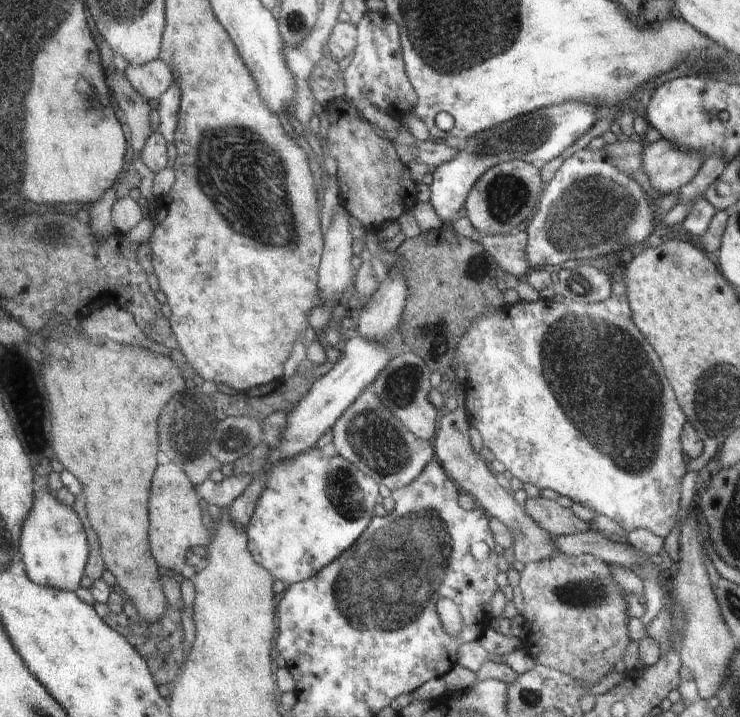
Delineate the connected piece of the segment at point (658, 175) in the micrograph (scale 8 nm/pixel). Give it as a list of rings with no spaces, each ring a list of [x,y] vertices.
[[[665,138],[643,146],[641,165],[660,196],[676,193],[692,181],[702,166],[701,155],[685,153]]]

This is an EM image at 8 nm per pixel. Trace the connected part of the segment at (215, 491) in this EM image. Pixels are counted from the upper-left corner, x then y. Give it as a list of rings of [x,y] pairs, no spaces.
[[[242,474],[240,477],[233,475],[218,482],[208,478],[200,485],[200,494],[208,504],[216,504],[223,510],[227,510],[232,501],[238,498],[241,492],[244,492],[250,480],[252,480],[252,474]]]

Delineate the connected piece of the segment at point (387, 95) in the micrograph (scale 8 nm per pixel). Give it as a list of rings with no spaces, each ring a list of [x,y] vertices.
[[[368,10],[357,24],[356,30],[357,43],[354,49],[354,57],[343,76],[346,98],[350,99],[354,106],[360,99],[366,99],[372,106],[396,119],[403,117],[408,112],[412,112],[417,105],[417,94],[411,85],[410,79],[407,77],[401,42],[398,37],[398,25],[385,12]]]

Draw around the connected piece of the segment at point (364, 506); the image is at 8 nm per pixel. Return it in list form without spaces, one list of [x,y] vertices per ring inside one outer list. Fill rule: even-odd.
[[[312,448],[293,459],[286,459],[266,468],[264,490],[247,524],[248,546],[256,554],[256,562],[286,586],[315,577],[320,569],[338,559],[371,524],[372,510],[378,498],[378,483],[359,467],[330,449]]]

